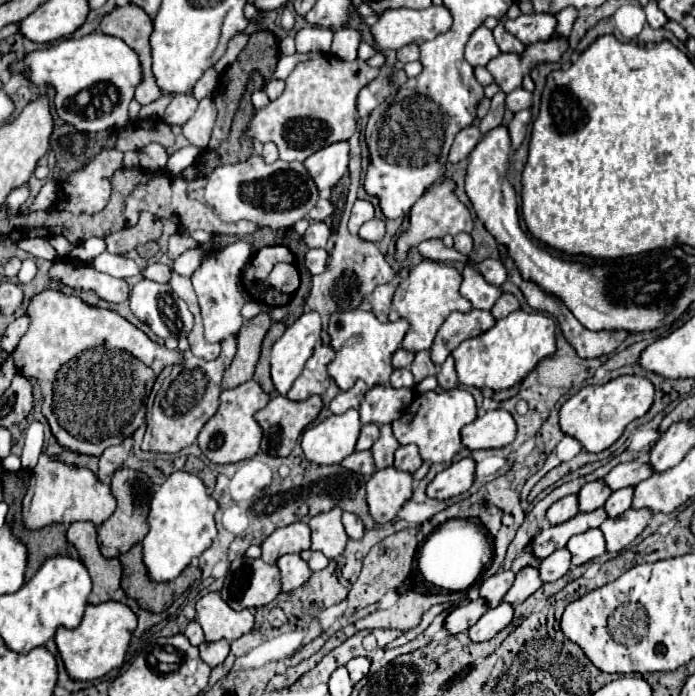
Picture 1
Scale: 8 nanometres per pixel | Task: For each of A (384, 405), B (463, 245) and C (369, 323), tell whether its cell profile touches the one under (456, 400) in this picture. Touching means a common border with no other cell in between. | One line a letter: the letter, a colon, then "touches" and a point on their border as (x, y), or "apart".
A: touches (406, 409)
B: apart
C: apart

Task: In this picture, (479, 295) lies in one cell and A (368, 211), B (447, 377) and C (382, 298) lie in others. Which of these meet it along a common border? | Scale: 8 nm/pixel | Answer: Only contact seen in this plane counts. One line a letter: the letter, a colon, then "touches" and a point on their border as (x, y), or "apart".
A: apart
B: apart
C: apart

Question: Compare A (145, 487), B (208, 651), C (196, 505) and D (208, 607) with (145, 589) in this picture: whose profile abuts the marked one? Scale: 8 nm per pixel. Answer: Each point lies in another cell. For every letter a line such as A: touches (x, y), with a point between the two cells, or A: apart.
A: touches (128, 550)
B: apart
C: touches (148, 574)
D: apart

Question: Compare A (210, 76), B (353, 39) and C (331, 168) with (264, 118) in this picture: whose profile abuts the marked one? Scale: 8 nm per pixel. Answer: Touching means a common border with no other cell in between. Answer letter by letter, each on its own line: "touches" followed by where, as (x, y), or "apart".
A: apart
B: touches (342, 59)
C: touches (322, 148)

